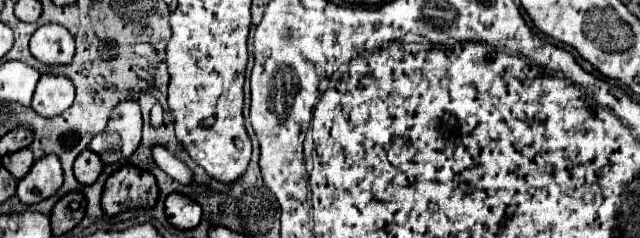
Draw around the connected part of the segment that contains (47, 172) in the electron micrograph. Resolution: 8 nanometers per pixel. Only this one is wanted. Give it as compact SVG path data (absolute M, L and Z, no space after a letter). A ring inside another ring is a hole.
M43 155L31 171L17 181L17 195L21 203L33 205L51 197L63 183L63 169L57 155Z

